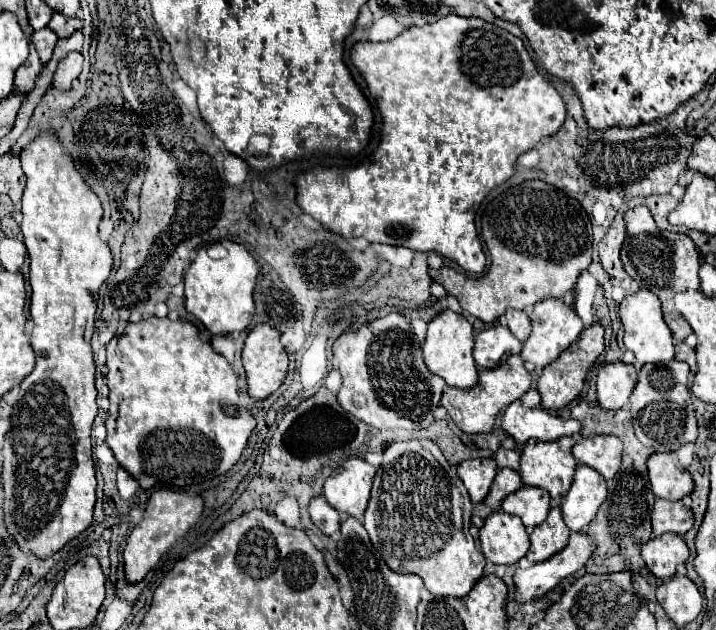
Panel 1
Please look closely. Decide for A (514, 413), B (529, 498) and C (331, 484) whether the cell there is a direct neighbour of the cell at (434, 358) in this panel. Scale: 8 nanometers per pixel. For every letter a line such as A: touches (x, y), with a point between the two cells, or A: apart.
A: apart
B: apart
C: apart

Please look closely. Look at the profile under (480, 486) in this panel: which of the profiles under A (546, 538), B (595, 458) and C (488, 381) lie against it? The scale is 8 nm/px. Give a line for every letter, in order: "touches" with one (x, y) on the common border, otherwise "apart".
A: apart
B: apart
C: apart

